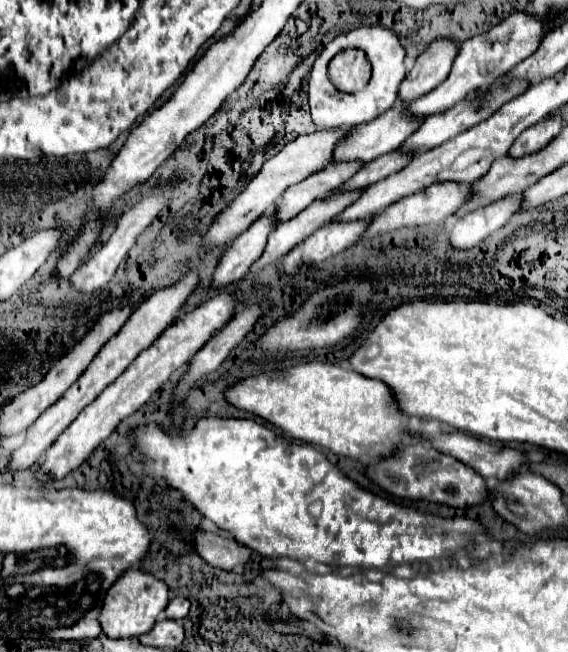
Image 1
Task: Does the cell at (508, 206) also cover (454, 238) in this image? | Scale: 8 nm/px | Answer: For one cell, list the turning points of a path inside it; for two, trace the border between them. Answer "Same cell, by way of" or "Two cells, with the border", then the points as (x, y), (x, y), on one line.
Same cell, by way of (484, 230)

